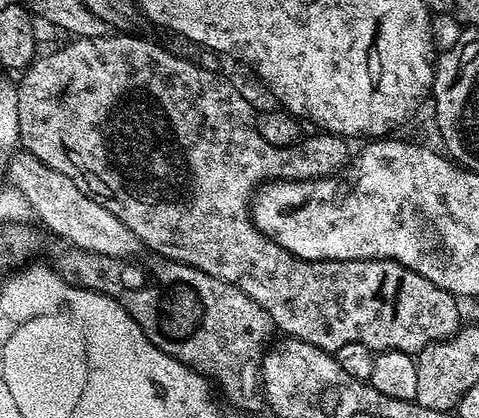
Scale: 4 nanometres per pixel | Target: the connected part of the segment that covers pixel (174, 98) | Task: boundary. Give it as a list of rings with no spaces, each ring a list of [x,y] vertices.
[[[107,34],[100,37],[76,38],[71,41],[73,44],[68,44],[65,48],[50,53],[49,56],[37,55],[36,59],[23,69],[21,76],[24,77],[18,80],[18,126],[23,151],[40,159],[51,170],[66,175],[80,185],[87,195],[133,231],[148,252],[149,250],[156,252],[152,254],[166,260],[175,260],[178,264],[189,264],[191,268],[197,268],[208,276],[225,280],[227,284],[236,284],[247,296],[254,298],[254,302],[258,302],[262,310],[270,314],[273,325],[279,331],[281,328],[281,333],[285,337],[300,339],[304,343],[309,343],[310,346],[318,347],[331,354],[335,354],[339,348],[350,342],[358,342],[362,346],[371,348],[376,354],[381,352],[415,354],[434,342],[453,336],[462,327],[460,308],[456,305],[459,304],[457,297],[451,292],[434,286],[434,282],[430,282],[422,274],[404,268],[394,260],[300,260],[289,254],[282,246],[263,236],[256,229],[256,223],[252,221],[250,211],[256,189],[261,184],[274,180],[314,180],[331,177],[331,172],[339,164],[347,162],[349,141],[343,136],[320,132],[315,134],[316,136],[305,135],[299,146],[291,148],[274,146],[266,142],[262,134],[258,134],[257,113],[246,102],[246,98],[242,98],[238,90],[234,90],[234,86],[223,74],[219,71],[204,69],[195,59],[185,58],[175,51],[167,52],[162,45],[155,44],[152,40],[142,39],[144,38],[138,34]]]

